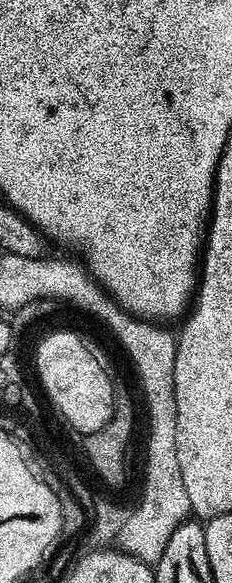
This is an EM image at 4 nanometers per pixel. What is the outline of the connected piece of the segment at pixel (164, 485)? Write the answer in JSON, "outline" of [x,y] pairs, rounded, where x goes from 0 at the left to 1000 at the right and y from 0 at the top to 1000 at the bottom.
{"outline":[[[638,794],[647,798],[647,828],[621,822],[603,828],[612,858],[595,871],[547,882],[534,904],[517,909],[500,931],[556,952],[578,952],[603,962],[672,969],[724,935],[724,921],[767,906],[776,897],[797,897],[823,882],[810,859],[810,839],[793,839],[793,818],[776,818],[776,794]]]}

